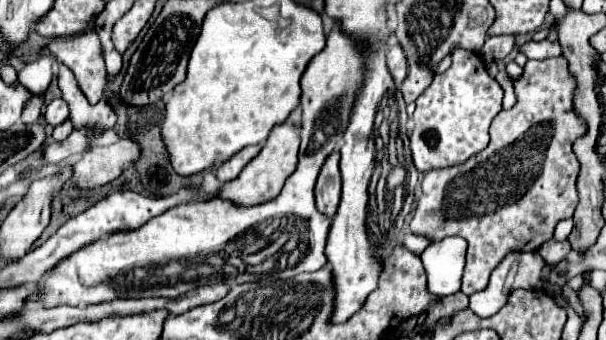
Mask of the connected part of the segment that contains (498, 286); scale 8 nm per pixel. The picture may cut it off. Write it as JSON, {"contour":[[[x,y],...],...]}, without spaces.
{"contour":[[[512,252],[508,254],[498,268],[494,268],[490,282],[484,290],[470,296],[470,308],[474,314],[488,318],[496,314],[512,290],[542,288],[542,270],[546,262],[538,252]]]}

